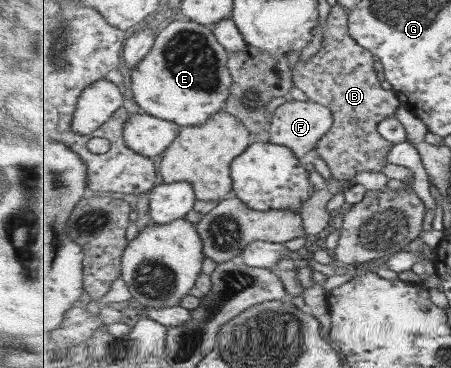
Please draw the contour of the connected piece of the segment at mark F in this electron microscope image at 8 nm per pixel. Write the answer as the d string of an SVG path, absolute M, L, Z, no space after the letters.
M287 100L279 105L270 122L269 142L288 146L299 157L307 156L311 150L316 150L320 140L332 129L334 118L332 110L328 106L311 100Z

